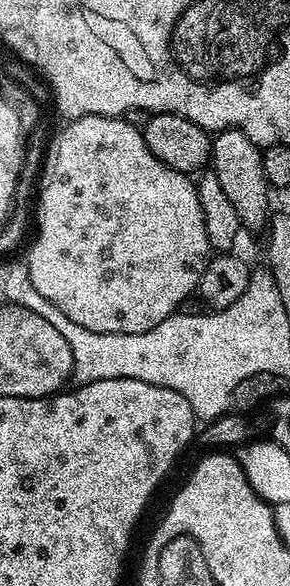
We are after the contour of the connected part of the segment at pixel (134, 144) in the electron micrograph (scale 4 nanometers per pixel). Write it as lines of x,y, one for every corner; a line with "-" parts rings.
83,116
80,120
70,121
68,128
54,141
55,157
50,157
51,173
40,175
37,193
37,228
39,233
27,252
25,263
29,270
29,278
33,278
33,286
44,298
49,298
61,314
73,318
77,326
85,326
85,330
97,330
105,334
141,334
145,330
153,330
165,318
176,315
180,311
179,303
187,295
194,293
199,287
201,278
207,269
207,261
213,255
209,238
205,234
205,214
201,210
201,198
197,198
196,181
186,172
178,172
165,162
161,162
145,146
142,131
127,123
126,119
113,116

